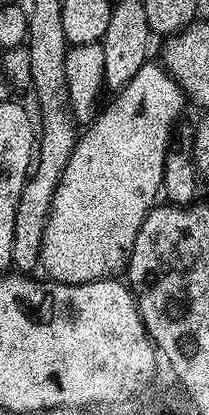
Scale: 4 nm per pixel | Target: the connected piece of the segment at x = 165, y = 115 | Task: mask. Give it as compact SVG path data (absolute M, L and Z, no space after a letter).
M154 60L146 61L140 72L136 72L136 76L132 76L132 80L128 80L113 97L107 106L105 103L99 109L94 121L79 133L68 168L64 168L60 176L42 241L40 270L46 273L43 275L47 279L64 284L84 284L121 275L130 264L130 253L136 244L140 224L144 224L146 213L159 201L166 150L172 141L172 131L179 125L182 109L188 106L188 99L170 71Z

